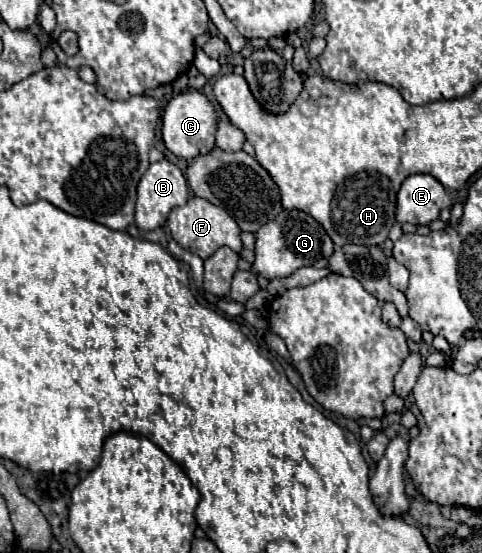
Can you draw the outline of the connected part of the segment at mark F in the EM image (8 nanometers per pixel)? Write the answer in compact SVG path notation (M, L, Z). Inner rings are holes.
M197 196L189 198L185 206L173 208L171 214L169 214L167 226L171 230L173 240L179 246L183 246L185 250L195 252L203 260L209 258L221 246L229 246L233 252L239 252L243 248L243 244L241 244L241 228L237 226L237 222L223 208L211 204L209 200L197 198Z

